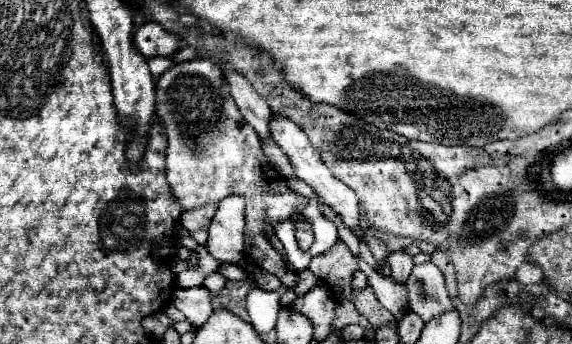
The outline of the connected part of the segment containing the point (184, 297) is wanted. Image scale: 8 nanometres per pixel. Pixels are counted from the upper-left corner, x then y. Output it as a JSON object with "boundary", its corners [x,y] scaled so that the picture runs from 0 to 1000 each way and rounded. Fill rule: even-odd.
{"boundary":[[[329,837],[304,843],[301,884],[329,924],[339,953],[350,953],[371,913],[367,849],[360,837]]]}

